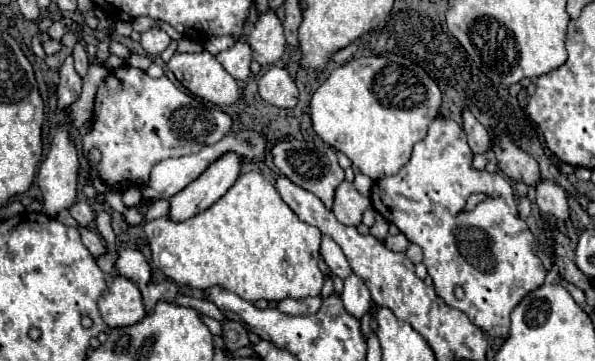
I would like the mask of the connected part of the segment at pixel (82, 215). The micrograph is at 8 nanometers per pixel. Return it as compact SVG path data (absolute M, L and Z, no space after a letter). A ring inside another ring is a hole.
M86 201L74 203L74 205L70 207L70 213L72 213L72 217L76 219L76 223L78 223L80 227L88 227L88 225L94 221L94 211L92 211L92 207L90 207Z

